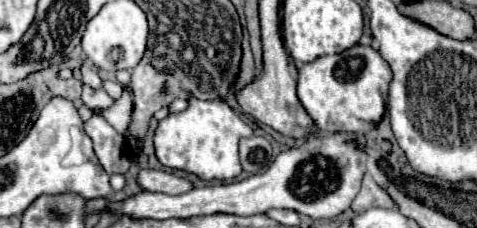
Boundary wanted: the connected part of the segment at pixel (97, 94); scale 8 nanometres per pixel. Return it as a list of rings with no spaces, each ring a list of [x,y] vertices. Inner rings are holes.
[[[84,86],[84,92],[82,92],[82,102],[92,110],[92,112],[102,112],[104,108],[110,108],[114,104],[114,100],[108,98],[106,90],[104,88],[90,88],[90,86]]]

